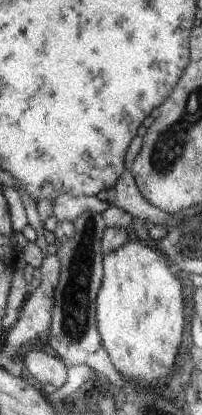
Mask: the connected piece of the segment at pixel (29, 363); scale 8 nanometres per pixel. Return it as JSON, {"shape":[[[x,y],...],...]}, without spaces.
{"shape":[[[29,351],[25,366],[41,385],[51,384],[59,389],[66,384],[67,368],[58,357],[48,355],[46,351]]]}

